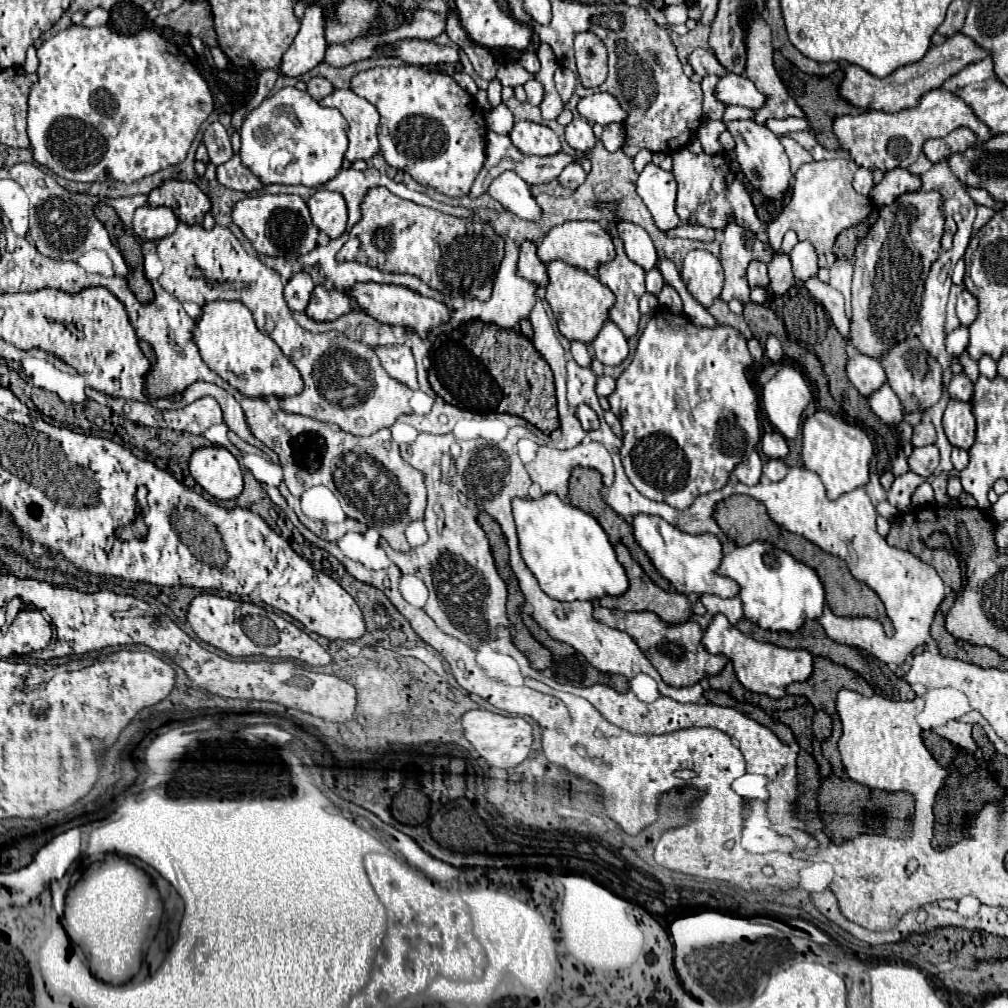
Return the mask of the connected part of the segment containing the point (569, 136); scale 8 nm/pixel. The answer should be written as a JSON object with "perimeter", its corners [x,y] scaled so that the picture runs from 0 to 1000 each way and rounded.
{"perimeter":[[[570,116],[563,126],[561,126],[561,140],[564,142],[566,148],[570,150],[586,150],[592,136],[586,130],[586,122],[582,118]]]}

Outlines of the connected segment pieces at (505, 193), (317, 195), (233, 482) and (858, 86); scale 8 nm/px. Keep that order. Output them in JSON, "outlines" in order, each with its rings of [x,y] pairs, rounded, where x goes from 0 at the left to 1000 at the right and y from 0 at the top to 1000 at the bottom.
{"outlines":[[[[501,170],[493,178],[489,178],[485,186],[485,193],[491,199],[495,199],[499,207],[511,211],[513,215],[521,219],[537,217],[537,205],[527,193],[527,186],[517,176],[513,176],[513,172],[509,170]]],[[[318,186],[309,193],[305,203],[309,209],[311,221],[316,225],[316,229],[324,231],[328,237],[334,237],[342,231],[344,203],[338,191]]],[[[197,443],[188,455],[191,475],[213,495],[233,495],[241,487],[241,469],[223,443]]],[[[947,33],[947,35],[939,37],[936,45],[924,45],[916,59],[902,63],[902,64],[896,64],[876,78],[864,74],[862,70],[854,68],[852,64],[842,64],[838,68],[838,78],[834,82],[834,94],[836,94],[836,98],[846,102],[848,106],[888,112],[894,108],[908,106],[918,92],[932,88],[941,76],[951,72],[955,66],[959,66],[967,61],[973,61],[979,55],[981,55],[981,51],[973,49],[963,37],[957,37],[955,33]]]]}

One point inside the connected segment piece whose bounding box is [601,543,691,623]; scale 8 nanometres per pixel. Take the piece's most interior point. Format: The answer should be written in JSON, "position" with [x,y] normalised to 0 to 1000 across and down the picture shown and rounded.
{"position":[638,590]}

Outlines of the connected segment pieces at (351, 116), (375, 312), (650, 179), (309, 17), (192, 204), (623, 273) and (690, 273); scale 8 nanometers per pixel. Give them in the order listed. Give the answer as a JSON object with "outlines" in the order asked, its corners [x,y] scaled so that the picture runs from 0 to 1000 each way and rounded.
{"outlines":[[[[332,88],[326,96],[318,98],[316,102],[320,106],[336,108],[346,122],[344,128],[346,148],[342,152],[342,158],[346,158],[348,162],[354,158],[366,160],[370,154],[376,152],[374,140],[376,112],[364,98],[352,94],[348,88]]],[[[354,281],[346,293],[356,301],[356,305],[360,309],[364,309],[368,314],[372,314],[378,320],[386,320],[386,322],[396,322],[402,326],[410,326],[418,336],[422,336],[426,332],[426,328],[430,328],[432,324],[439,322],[445,318],[447,314],[447,305],[441,301],[436,301],[432,297],[420,295],[408,287],[402,285],[394,285],[394,283],[376,283],[376,281]]],[[[644,162],[632,178],[632,191],[642,203],[642,207],[646,209],[650,223],[656,229],[662,229],[674,223],[674,215],[670,211],[672,182],[666,170],[660,170]]],[[[307,5],[303,17],[299,19],[299,29],[291,45],[281,55],[281,64],[279,64],[281,74],[297,76],[309,70],[313,64],[320,61],[322,49],[324,41],[322,41],[320,11],[316,5]]],[[[174,178],[164,180],[156,188],[152,188],[146,195],[148,195],[146,201],[148,205],[168,205],[174,211],[174,215],[186,223],[199,223],[203,211],[209,207],[207,195],[191,180],[174,180]]],[[[604,219],[604,229],[608,233],[612,253],[606,261],[594,265],[594,279],[610,291],[612,301],[606,305],[604,316],[624,336],[634,326],[634,297],[640,291],[640,269],[620,253],[618,241],[608,225],[610,221],[612,219]]],[[[684,249],[678,259],[678,279],[682,289],[697,303],[703,305],[717,287],[715,259],[703,249]]]]}

